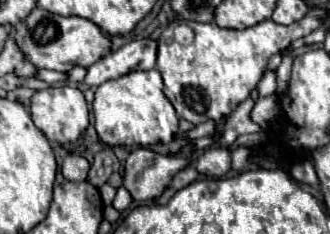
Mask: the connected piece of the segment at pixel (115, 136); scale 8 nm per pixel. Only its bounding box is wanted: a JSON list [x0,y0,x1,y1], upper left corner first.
[92,70,178,146]

